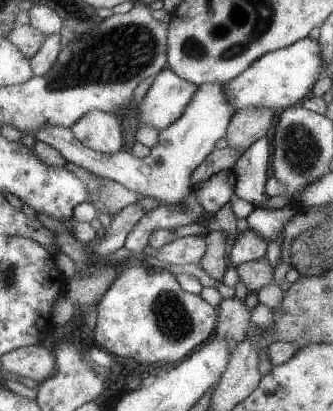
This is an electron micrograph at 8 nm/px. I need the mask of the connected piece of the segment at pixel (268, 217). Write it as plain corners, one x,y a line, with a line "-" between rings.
295,205
274,210
256,209
246,220
248,227
252,228
256,234
260,234
270,245
274,240
278,240
288,220
297,213
298,209

